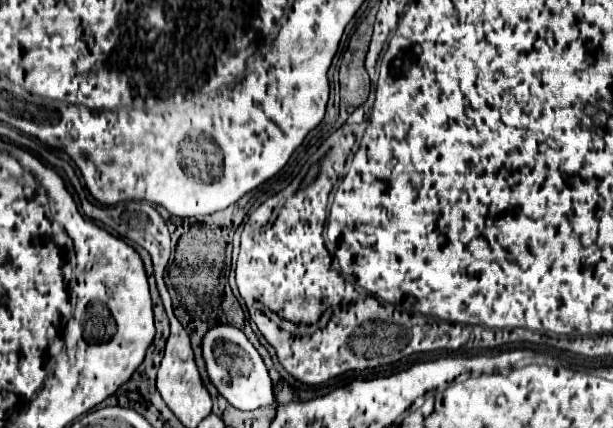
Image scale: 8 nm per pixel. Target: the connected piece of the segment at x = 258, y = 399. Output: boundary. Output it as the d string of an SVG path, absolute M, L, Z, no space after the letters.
M230 323L212 325L202 337L202 357L206 363L208 379L218 389L218 393L236 409L252 411L262 405L274 403L272 383L266 365L242 329Z

